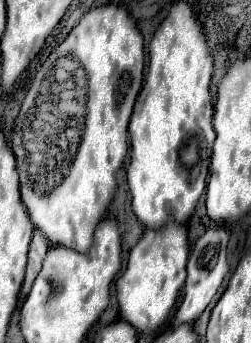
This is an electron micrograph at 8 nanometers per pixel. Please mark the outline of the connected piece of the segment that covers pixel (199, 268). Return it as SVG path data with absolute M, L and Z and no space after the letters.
M215 227L215 229L207 229L195 243L191 255L189 255L189 263L187 263L187 281L185 281L185 289L183 289L183 301L181 307L175 313L175 323L193 323L203 309L211 303L213 295L217 293L219 285L223 283L225 275L227 275L227 259L225 259L225 251L227 251L227 239L229 233L223 227Z

